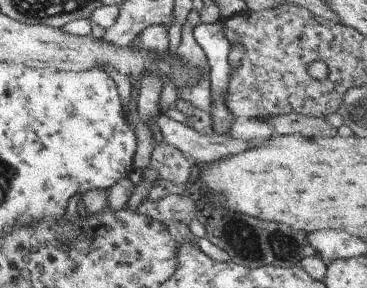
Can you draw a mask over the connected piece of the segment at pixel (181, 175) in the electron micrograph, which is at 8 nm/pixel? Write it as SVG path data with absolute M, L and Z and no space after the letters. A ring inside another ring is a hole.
M163 140L152 147L150 165L162 179L179 185L189 179L192 167L189 159Z

